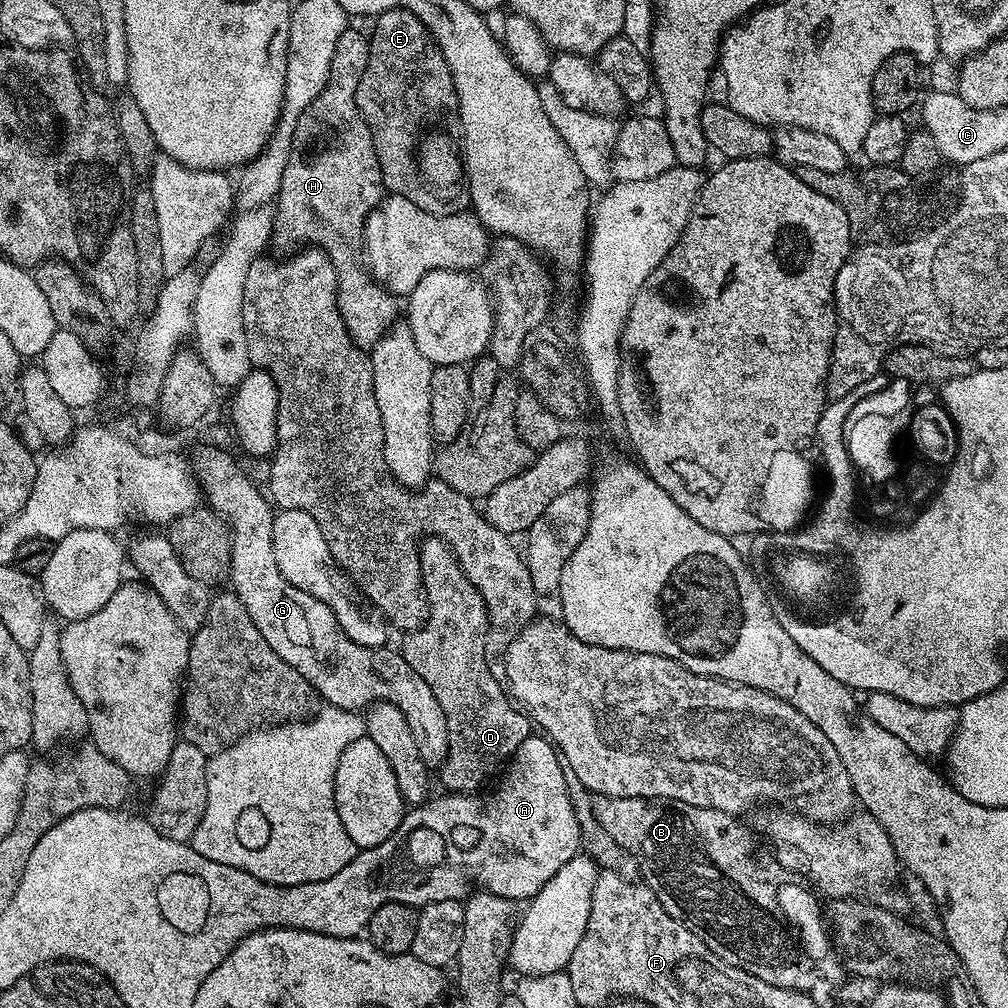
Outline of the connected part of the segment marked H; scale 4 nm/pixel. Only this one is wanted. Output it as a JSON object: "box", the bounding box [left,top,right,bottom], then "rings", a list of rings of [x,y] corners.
{"box":[274,26,402,350],"rings":[[[352,26],[342,34],[342,38],[338,38],[334,58],[330,62],[330,78],[322,94],[318,94],[318,98],[314,98],[314,102],[310,102],[310,106],[306,106],[306,110],[298,118],[288,165],[282,173],[282,186],[274,201],[275,243],[292,244],[295,240],[301,240],[301,245],[315,246],[328,255],[336,271],[336,293],[342,322],[352,341],[365,350],[375,348],[376,343],[397,323],[399,316],[396,315],[399,312],[401,315],[402,312],[401,301],[373,278],[358,251],[364,239],[366,218],[386,195],[382,170],[378,166],[378,154],[374,154],[372,135],[356,105],[358,82],[362,82],[362,70],[366,70],[368,61],[368,42],[369,37],[365,33],[363,36],[362,33],[355,32],[355,27]]]}

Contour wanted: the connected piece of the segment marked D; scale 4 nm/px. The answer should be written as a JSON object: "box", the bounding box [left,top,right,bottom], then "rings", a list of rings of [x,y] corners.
{"box":[398,536,530,794],"rings":[[[437,536],[421,539],[418,547],[422,582],[428,595],[428,621],[417,632],[407,633],[403,637],[404,645],[399,645],[398,651],[406,658],[410,670],[419,674],[426,681],[426,686],[434,690],[434,698],[438,698],[438,706],[442,706],[442,714],[446,714],[448,756],[438,769],[441,782],[448,787],[445,789],[449,793],[472,794],[487,776],[495,774],[499,764],[500,767],[507,765],[512,759],[518,746],[522,746],[522,742],[530,734],[530,720],[510,699],[505,685],[501,681],[500,685],[495,674],[488,669],[488,656],[484,653],[490,648],[488,603],[484,601],[480,591],[468,581],[451,551],[440,552],[442,542]]]}

